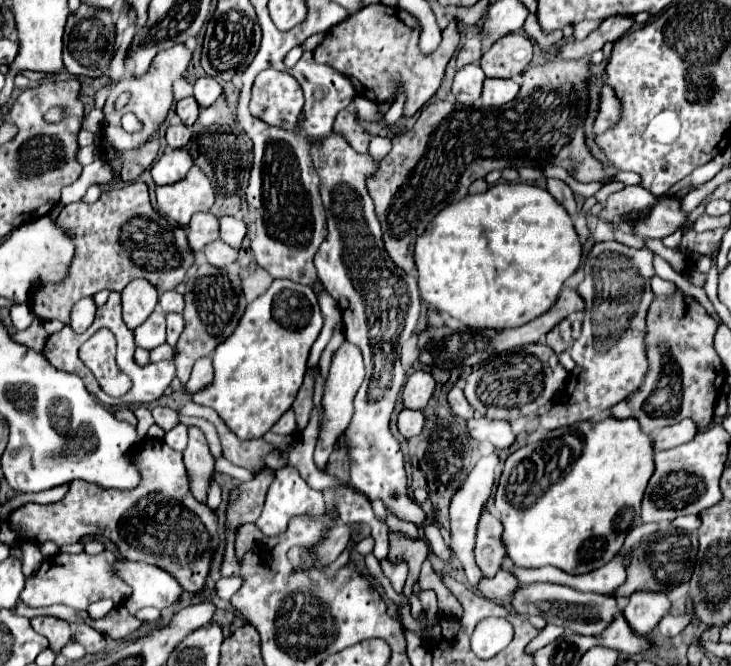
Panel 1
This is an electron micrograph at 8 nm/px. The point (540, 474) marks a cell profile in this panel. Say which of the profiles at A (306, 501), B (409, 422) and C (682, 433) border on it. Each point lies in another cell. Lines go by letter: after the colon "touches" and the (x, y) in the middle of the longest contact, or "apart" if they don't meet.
A: apart
B: apart
C: touches (653, 442)

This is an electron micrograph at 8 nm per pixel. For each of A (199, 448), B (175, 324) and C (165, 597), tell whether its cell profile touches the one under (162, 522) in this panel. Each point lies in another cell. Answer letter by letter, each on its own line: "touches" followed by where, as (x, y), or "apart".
A: touches (189, 480)
B: apart
C: touches (156, 566)

